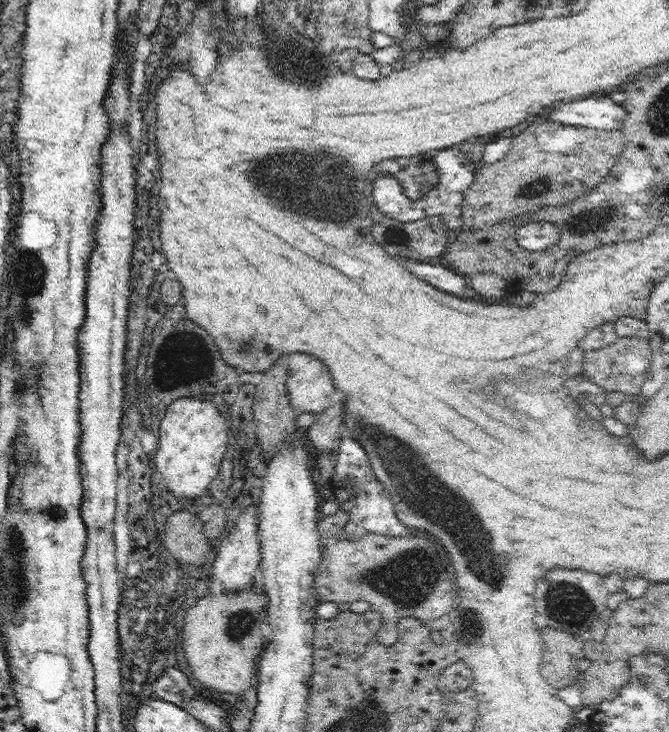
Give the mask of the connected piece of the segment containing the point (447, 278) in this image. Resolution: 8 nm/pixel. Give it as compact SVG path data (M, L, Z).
M408 259L407 261L411 272L420 279L428 281L430 285L436 286L446 293L465 297L465 290L469 286L469 281L463 274L453 272L438 263L420 262L416 259Z

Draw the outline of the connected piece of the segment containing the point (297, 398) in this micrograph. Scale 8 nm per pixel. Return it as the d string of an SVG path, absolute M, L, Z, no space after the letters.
M290 354L285 361L288 369L286 390L294 414L322 412L335 393L328 368L308 354Z

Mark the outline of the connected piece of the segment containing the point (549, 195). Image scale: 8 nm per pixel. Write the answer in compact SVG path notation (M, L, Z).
M544 118L532 121L530 126L518 136L511 138L510 150L504 158L492 164L484 164L475 172L474 182L463 198L462 224L457 228L457 232L467 235L480 228L488 229L514 216L522 216L522 214L536 212L549 206L558 207L571 203L575 198L590 195L595 186L606 178L611 168L617 163L624 148L625 136L620 128L603 130L602 128L570 126L544 120Z

